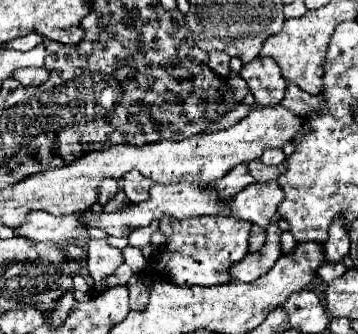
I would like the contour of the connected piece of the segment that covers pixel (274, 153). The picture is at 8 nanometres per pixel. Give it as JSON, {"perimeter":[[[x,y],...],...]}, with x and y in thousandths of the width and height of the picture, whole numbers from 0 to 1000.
{"perimeter":[[[743,443],[737,461],[726,467],[726,479],[732,479],[737,491],[788,491],[793,473],[799,473],[799,467],[793,467],[793,455],[788,455],[782,443]]]}

